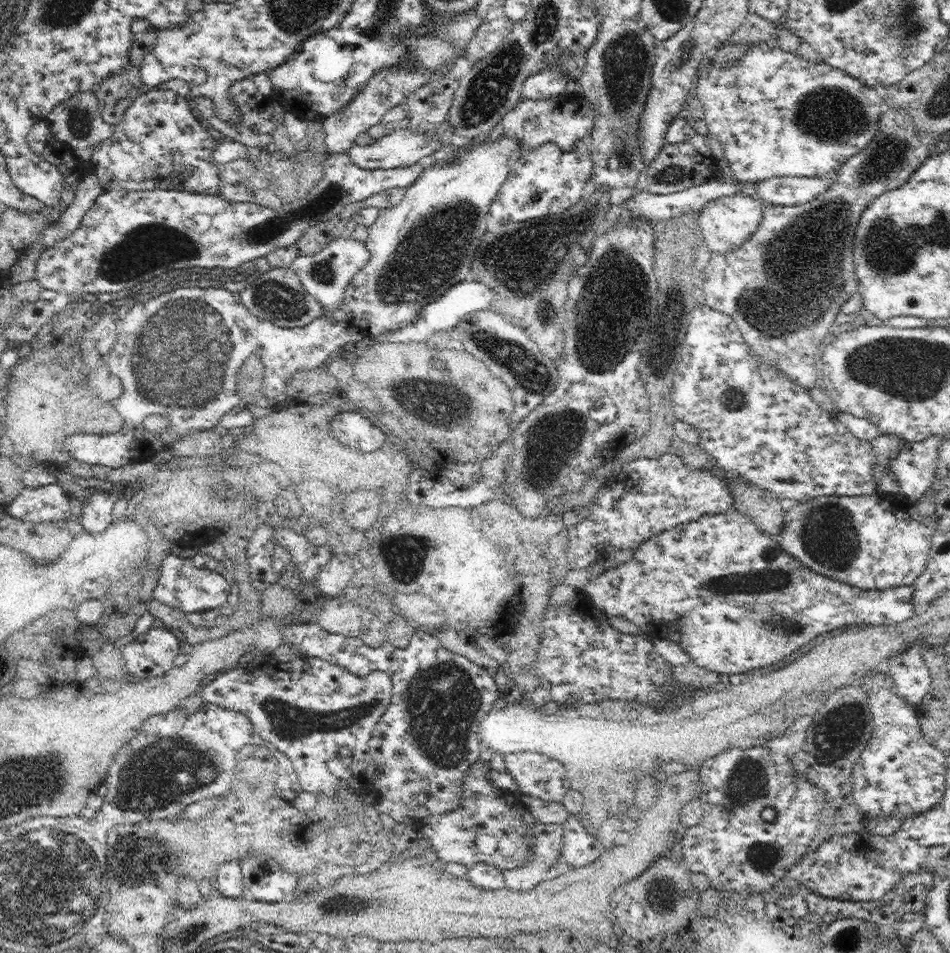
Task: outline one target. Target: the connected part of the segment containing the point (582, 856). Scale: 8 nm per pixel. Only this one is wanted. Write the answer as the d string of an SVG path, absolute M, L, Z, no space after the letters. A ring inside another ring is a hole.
M570 814L562 824L564 829L564 844L562 846L561 858L571 868L582 868L592 864L606 849L596 838L584 827L579 816Z

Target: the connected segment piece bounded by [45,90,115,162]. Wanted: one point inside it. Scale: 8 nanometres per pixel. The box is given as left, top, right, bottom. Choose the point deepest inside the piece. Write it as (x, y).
(77, 124)

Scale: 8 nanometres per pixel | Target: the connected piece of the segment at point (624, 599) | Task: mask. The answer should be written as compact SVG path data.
M730 508L724 514L701 516L698 520L684 523L654 536L652 539L640 544L632 558L618 566L618 568L605 571L598 570L594 577L584 586L583 590L591 598L593 604L603 610L605 616L618 616L630 620L638 628L641 628L643 634L651 640L667 639L676 642L689 654L694 665L717 672L727 680L734 680L747 675L751 671L768 668L785 656L790 656L794 650L802 648L802 646L808 644L823 632L830 632L835 628L858 624L858 622L866 622L866 625L868 625L868 622L870 622L870 625L884 625L884 622L882 622L882 591L878 589L867 591L814 572L804 566L796 557L790 556L784 550L779 538L774 538L772 535L760 531L750 517L734 508Z

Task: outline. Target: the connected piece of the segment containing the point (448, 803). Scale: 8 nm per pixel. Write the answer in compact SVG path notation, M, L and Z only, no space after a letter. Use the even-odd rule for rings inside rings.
M289 619L282 628L280 628L280 631L282 631L282 637L284 637L284 643L292 644L292 646L296 647L298 651L305 653L307 657L332 662L345 668L352 674L355 674L359 670L368 670L369 668L371 671L384 671L390 675L392 681L392 700L388 705L388 710L384 712L384 716L381 716L380 720L375 724L368 744L372 759L374 759L377 768L380 768L378 778L376 778L376 782L374 782L374 786L377 788L377 794L379 794L379 801L376 804L376 808L380 813L383 812L384 814L389 814L397 823L409 824L409 822L414 820L413 823L411 823L411 826L420 822L421 819L426 818L426 816L432 816L432 814L445 814L458 808L458 804L460 804L460 801L458 800L460 800L460 792L462 792L462 782L464 782L464 779L462 778L464 778L464 774L466 774L468 768L470 768L476 760L479 760L481 754L480 742L477 737L477 732L479 731L478 724L480 724L480 721L483 721L482 718L493 709L494 702L500 693L496 686L496 682L494 681L494 677L492 677L484 667L480 667L475 663L472 663L468 658L442 647L437 641L435 633L430 632L429 630L424 630L419 626L414 629L415 633L411 636L409 645L402 649L394 647L387 641L377 648L372 648L363 643L360 639L356 638L351 640L340 633L336 634L324 631L324 629L316 624L314 619Z

